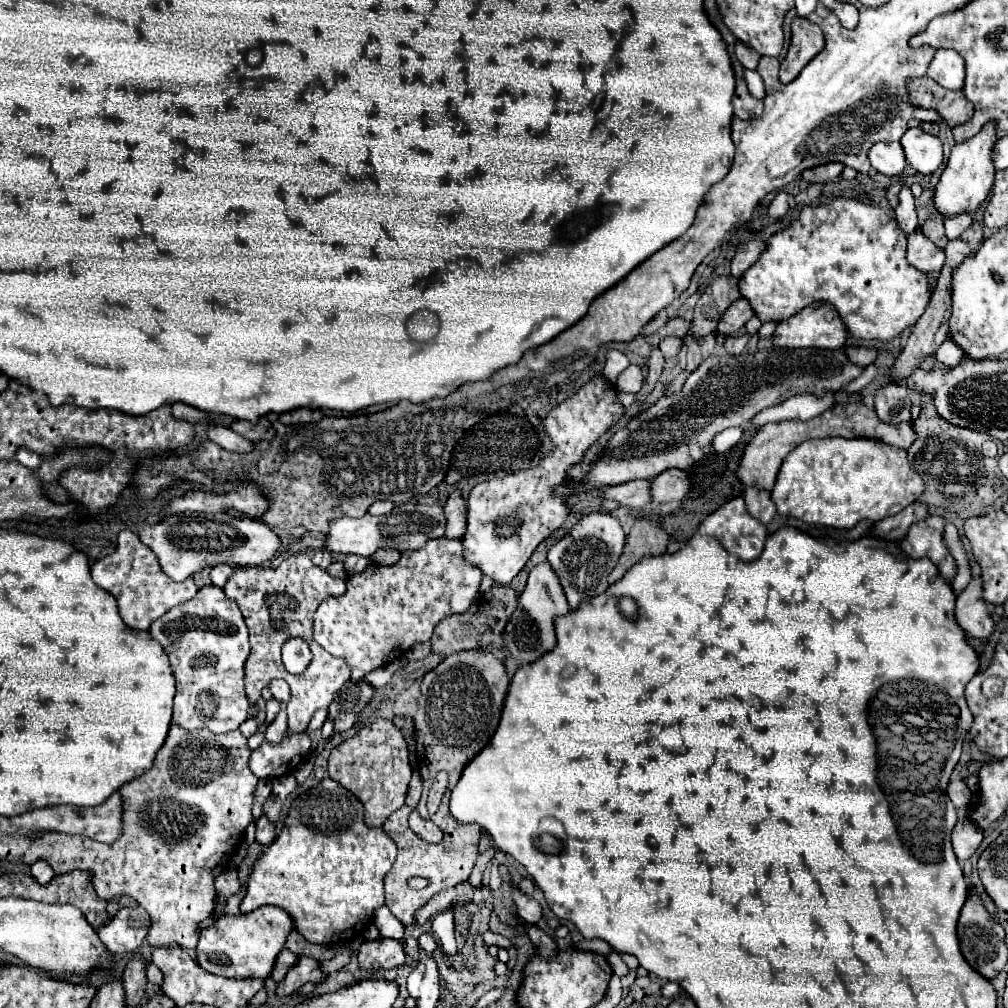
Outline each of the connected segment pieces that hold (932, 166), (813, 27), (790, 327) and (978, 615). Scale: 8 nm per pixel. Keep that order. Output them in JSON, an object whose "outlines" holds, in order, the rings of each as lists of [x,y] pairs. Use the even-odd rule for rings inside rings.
{"outlines":[[[[922,128],[906,130],[900,144],[904,148],[906,162],[918,174],[932,174],[944,160],[940,138],[926,134]]],[[[806,18],[792,20],[792,42],[780,66],[780,82],[792,82],[806,62],[810,62],[824,48],[824,34],[818,24]]],[[[810,304],[778,324],[774,346],[840,350],[848,338],[846,326],[832,304]]],[[[972,580],[968,588],[956,598],[956,612],[954,612],[956,622],[960,628],[966,632],[968,638],[980,638],[986,640],[992,630],[994,622],[988,616],[986,602],[982,598],[982,580]]]]}

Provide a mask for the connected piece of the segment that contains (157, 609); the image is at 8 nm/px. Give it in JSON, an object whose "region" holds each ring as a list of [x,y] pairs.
{"region":[[[122,530],[118,534],[118,546],[116,546],[114,554],[98,560],[92,566],[92,578],[102,590],[110,592],[116,598],[120,618],[132,630],[138,630],[138,632],[146,632],[154,620],[164,616],[170,608],[194,598],[196,590],[198,590],[192,578],[188,578],[184,582],[170,580],[162,572],[154,552],[150,548],[146,548],[140,542],[140,538],[130,530]]]}

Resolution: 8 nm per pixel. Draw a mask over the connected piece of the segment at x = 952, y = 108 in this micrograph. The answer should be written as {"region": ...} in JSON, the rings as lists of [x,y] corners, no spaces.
{"region":[[[928,76],[910,78],[908,84],[908,100],[918,108],[934,108],[944,116],[948,126],[958,126],[970,120],[974,114],[974,106],[966,100],[962,90],[946,90]]]}

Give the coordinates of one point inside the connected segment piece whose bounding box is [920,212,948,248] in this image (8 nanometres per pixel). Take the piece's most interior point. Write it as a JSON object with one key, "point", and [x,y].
{"point":[933,227]}

